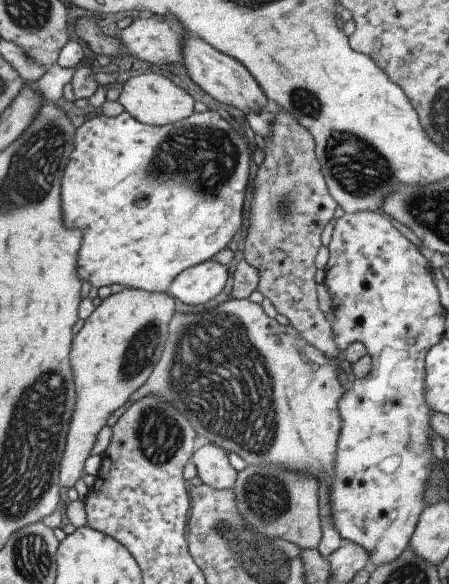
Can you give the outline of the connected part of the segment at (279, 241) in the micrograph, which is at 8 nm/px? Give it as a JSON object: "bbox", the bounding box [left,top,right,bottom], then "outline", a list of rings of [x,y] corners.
{"bbox":[242,107,342,359],"outline":[[[280,107],[272,108],[273,123],[269,133],[263,138],[264,158],[257,166],[252,178],[252,196],[248,208],[248,228],[244,236],[244,250],[242,256],[258,273],[257,287],[263,298],[267,298],[277,313],[288,319],[289,328],[294,329],[304,341],[311,344],[327,359],[338,359],[342,356],[334,344],[331,326],[323,312],[318,309],[314,282],[314,256],[321,246],[320,233],[326,223],[334,216],[337,202],[326,190],[324,179],[315,155],[315,142],[310,133],[299,125],[292,115],[281,110]]]}

